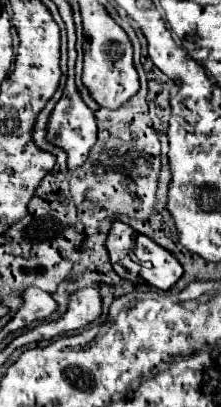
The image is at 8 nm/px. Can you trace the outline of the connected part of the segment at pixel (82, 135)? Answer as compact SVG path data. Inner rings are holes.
M69 64L69 74L67 74L67 84L65 84L63 96L55 104L55 108L51 112L51 118L47 122L47 142L59 146L67 154L67 168L73 170L73 168L79 168L85 162L85 158L89 154L89 148L95 144L95 140L97 140L95 116L85 106L85 102L81 100L77 88L75 88L75 64Z

